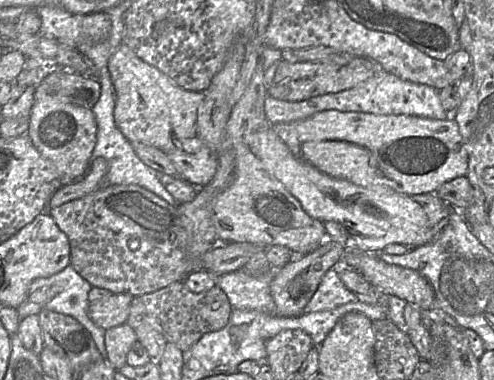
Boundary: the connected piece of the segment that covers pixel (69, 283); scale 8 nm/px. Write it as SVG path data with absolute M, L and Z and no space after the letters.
M69 265L61 272L46 278L37 278L33 280L30 285L29 293L26 300L16 309L20 320L29 315L37 314L39 316L43 309L69 315L75 318L82 326L84 326L91 334L98 351L102 357L107 359L107 351L105 347L105 330L96 326L88 316L88 293L92 286L89 282L83 279L73 268Z

